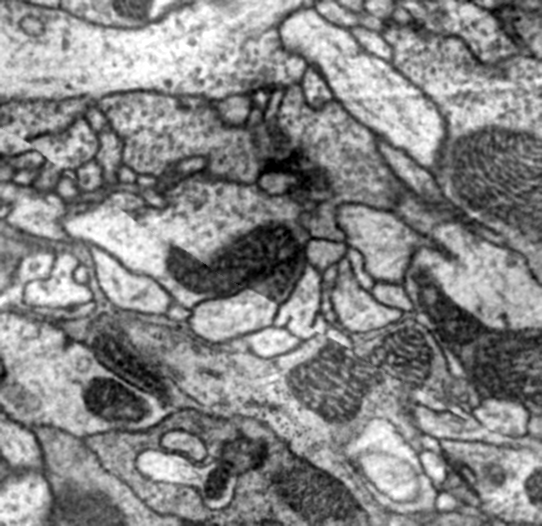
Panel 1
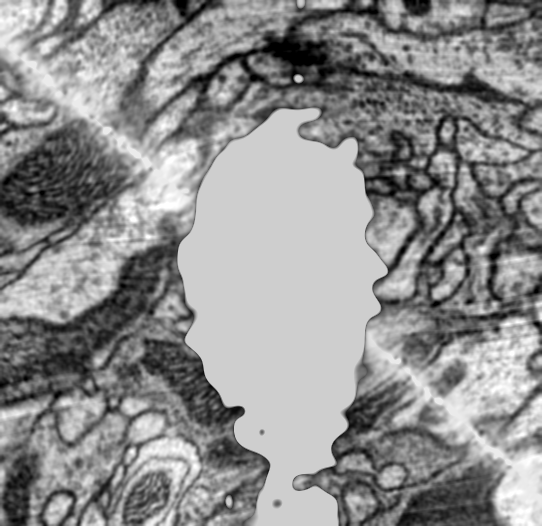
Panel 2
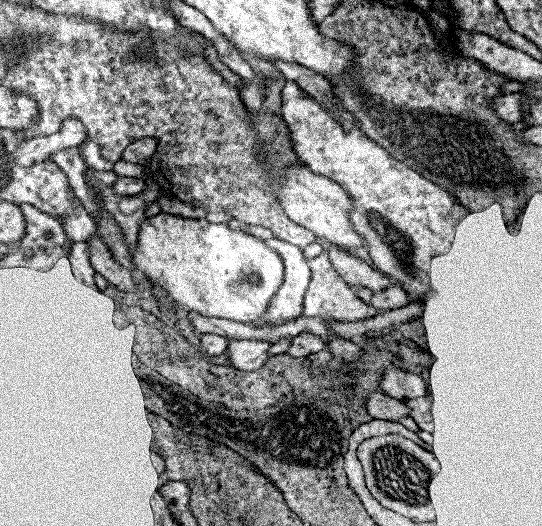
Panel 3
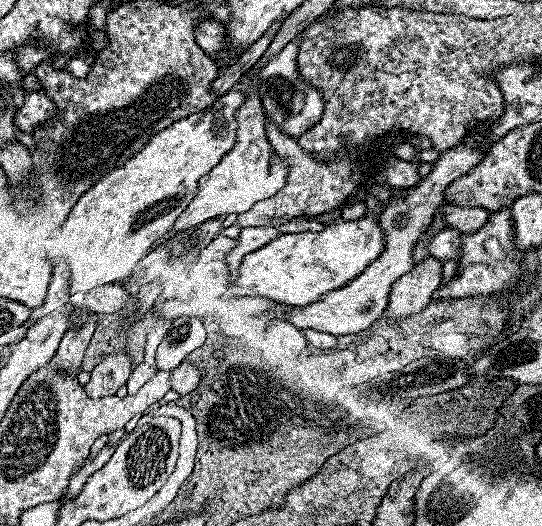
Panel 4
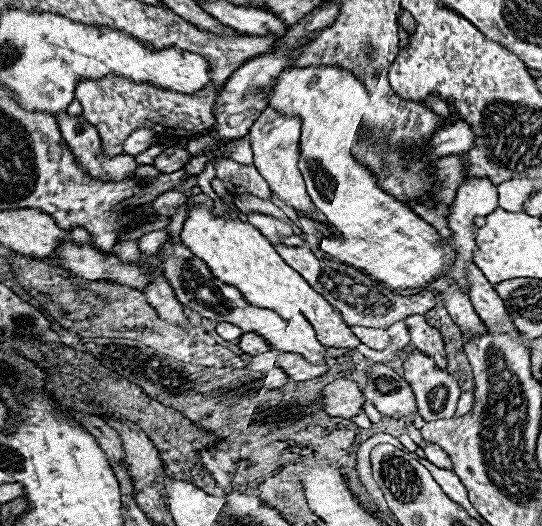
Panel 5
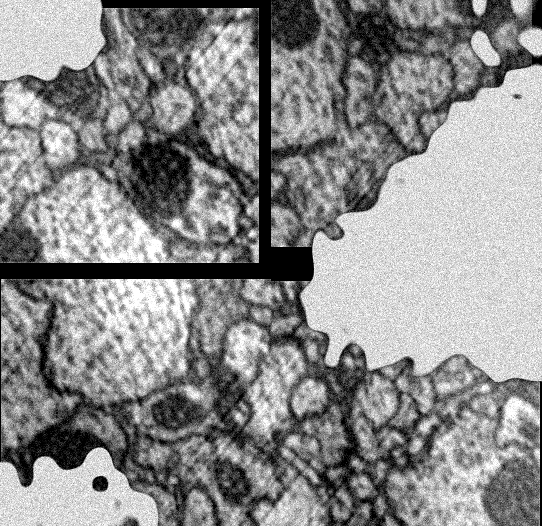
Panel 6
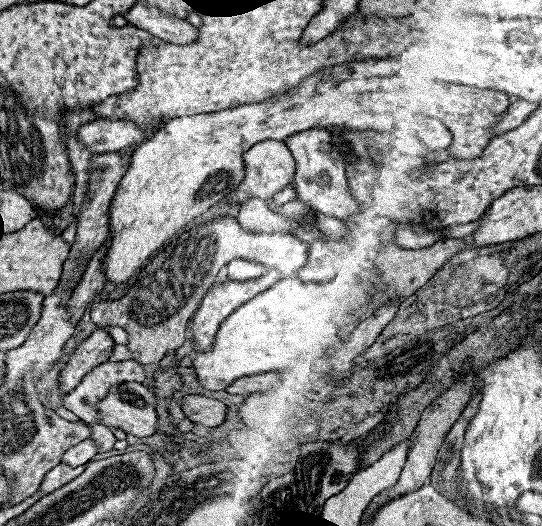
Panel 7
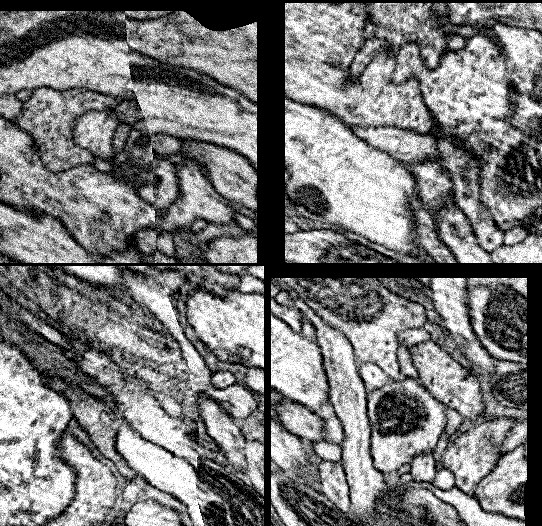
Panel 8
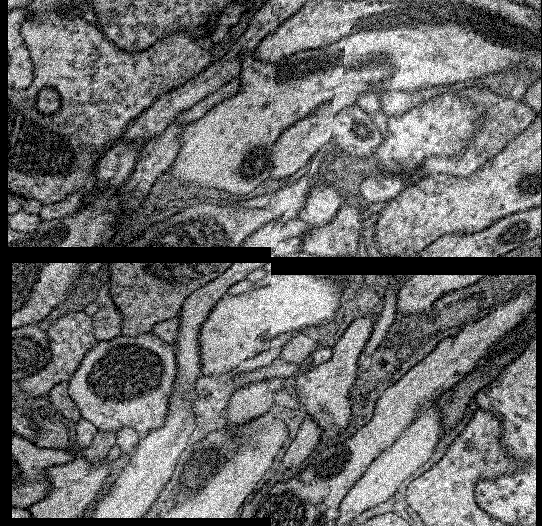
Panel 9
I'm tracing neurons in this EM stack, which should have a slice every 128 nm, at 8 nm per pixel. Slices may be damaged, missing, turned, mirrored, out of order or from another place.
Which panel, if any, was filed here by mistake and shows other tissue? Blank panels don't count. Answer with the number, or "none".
6

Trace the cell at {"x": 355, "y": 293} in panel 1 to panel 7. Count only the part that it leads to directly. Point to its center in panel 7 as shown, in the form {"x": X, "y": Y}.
{"x": 217, "y": 305}

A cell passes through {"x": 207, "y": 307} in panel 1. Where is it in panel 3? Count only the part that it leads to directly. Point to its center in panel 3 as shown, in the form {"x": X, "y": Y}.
{"x": 287, "y": 305}

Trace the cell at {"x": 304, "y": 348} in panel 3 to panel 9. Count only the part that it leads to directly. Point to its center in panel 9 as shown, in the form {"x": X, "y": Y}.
{"x": 301, "y": 348}

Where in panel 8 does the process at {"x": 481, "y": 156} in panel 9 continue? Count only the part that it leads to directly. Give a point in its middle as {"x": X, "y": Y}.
{"x": 48, "y": 114}

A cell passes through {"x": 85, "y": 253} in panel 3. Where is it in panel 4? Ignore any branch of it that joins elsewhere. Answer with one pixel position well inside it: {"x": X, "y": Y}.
{"x": 447, "y": 244}

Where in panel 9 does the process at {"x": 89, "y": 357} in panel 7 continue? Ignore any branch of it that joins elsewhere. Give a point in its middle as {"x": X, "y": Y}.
{"x": 70, "y": 338}

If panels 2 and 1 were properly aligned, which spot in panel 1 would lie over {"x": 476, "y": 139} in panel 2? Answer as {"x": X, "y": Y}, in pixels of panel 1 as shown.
{"x": 71, "y": 145}

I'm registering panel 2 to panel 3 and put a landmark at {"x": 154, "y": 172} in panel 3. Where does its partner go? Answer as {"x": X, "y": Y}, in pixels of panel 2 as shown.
{"x": 385, "y": 161}

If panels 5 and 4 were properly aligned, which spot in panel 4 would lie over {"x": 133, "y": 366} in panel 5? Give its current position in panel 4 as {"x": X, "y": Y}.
{"x": 416, "y": 387}

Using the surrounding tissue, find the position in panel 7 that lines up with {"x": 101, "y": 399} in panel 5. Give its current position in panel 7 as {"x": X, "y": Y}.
{"x": 447, "y": 394}

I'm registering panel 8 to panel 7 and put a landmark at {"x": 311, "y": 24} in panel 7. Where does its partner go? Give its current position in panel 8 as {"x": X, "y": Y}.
{"x": 198, "y": 30}

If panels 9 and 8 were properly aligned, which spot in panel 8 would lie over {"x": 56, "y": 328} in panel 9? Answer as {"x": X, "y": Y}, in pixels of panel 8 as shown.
{"x": 467, "y": 362}

